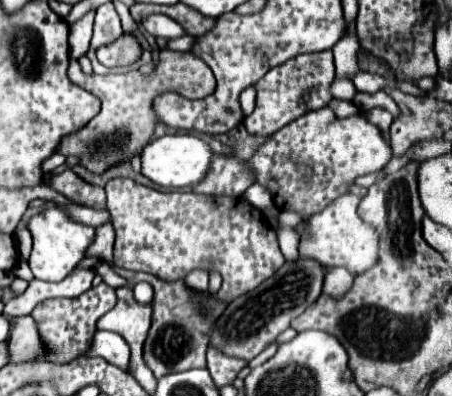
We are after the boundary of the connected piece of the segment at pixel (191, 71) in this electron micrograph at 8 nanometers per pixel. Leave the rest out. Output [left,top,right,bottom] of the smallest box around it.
[56,49,216,175]

